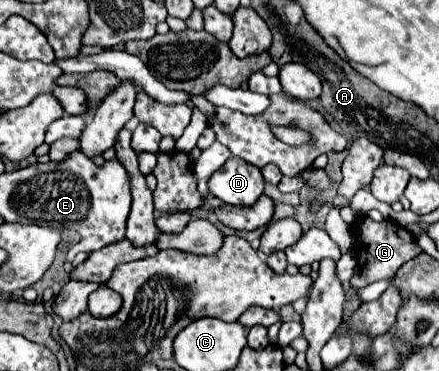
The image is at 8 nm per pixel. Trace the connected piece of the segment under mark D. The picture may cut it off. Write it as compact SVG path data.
M229 158L209 180L209 192L233 206L251 206L263 194L263 188L265 180L261 170L241 158Z

